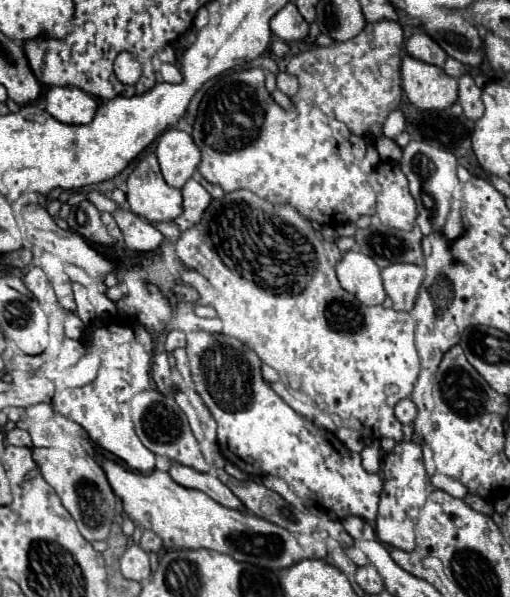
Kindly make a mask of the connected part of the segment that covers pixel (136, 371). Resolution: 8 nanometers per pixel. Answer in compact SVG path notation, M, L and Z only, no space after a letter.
M139 324L113 326L113 328L97 326L91 332L91 346L105 350L99 374L91 384L75 386L81 388L69 390L59 402L59 414L77 422L99 448L123 460L129 470L139 474L149 474L155 470L155 454L147 450L137 438L131 422L129 402L135 394L151 388L151 378L149 378L151 356L153 356L151 334Z

